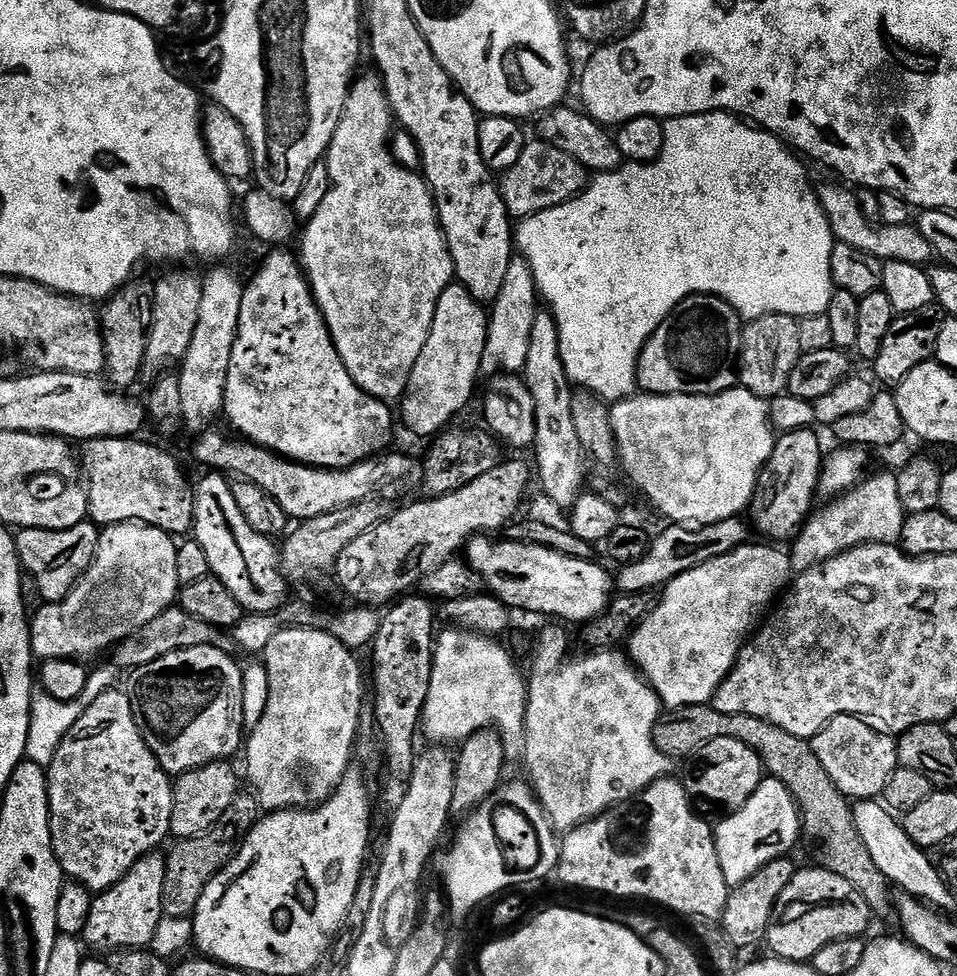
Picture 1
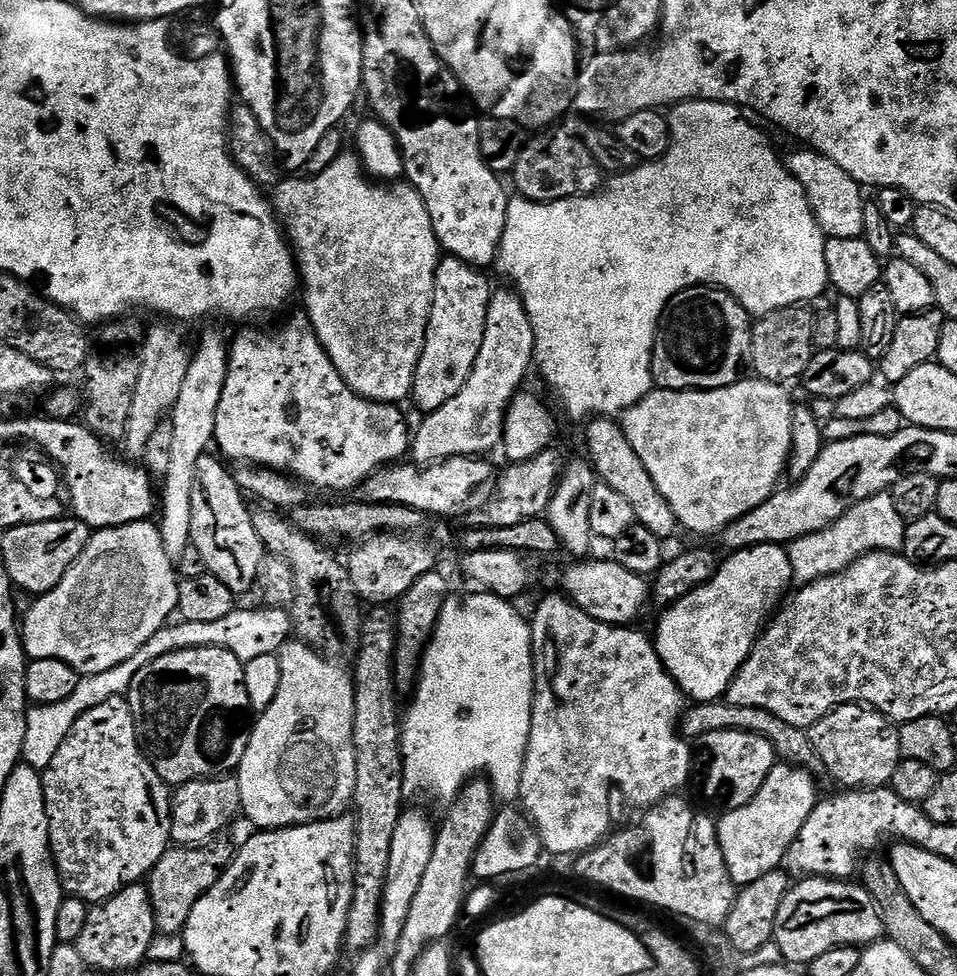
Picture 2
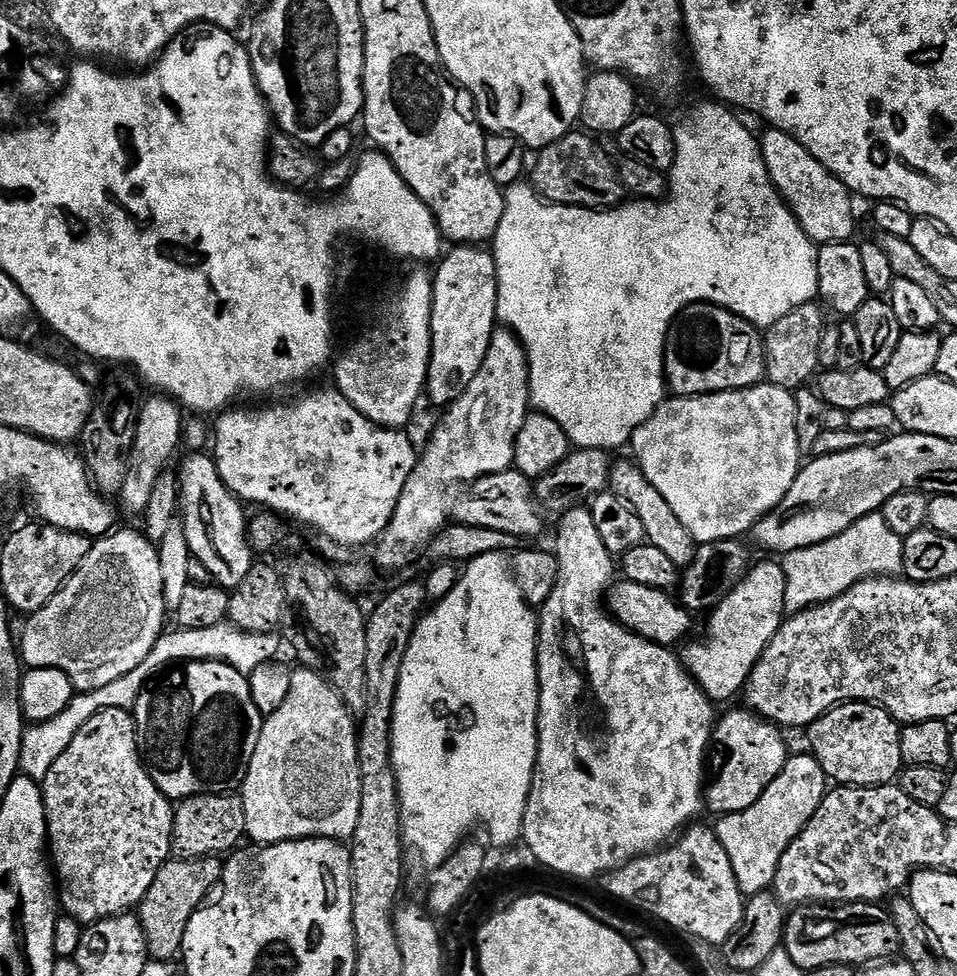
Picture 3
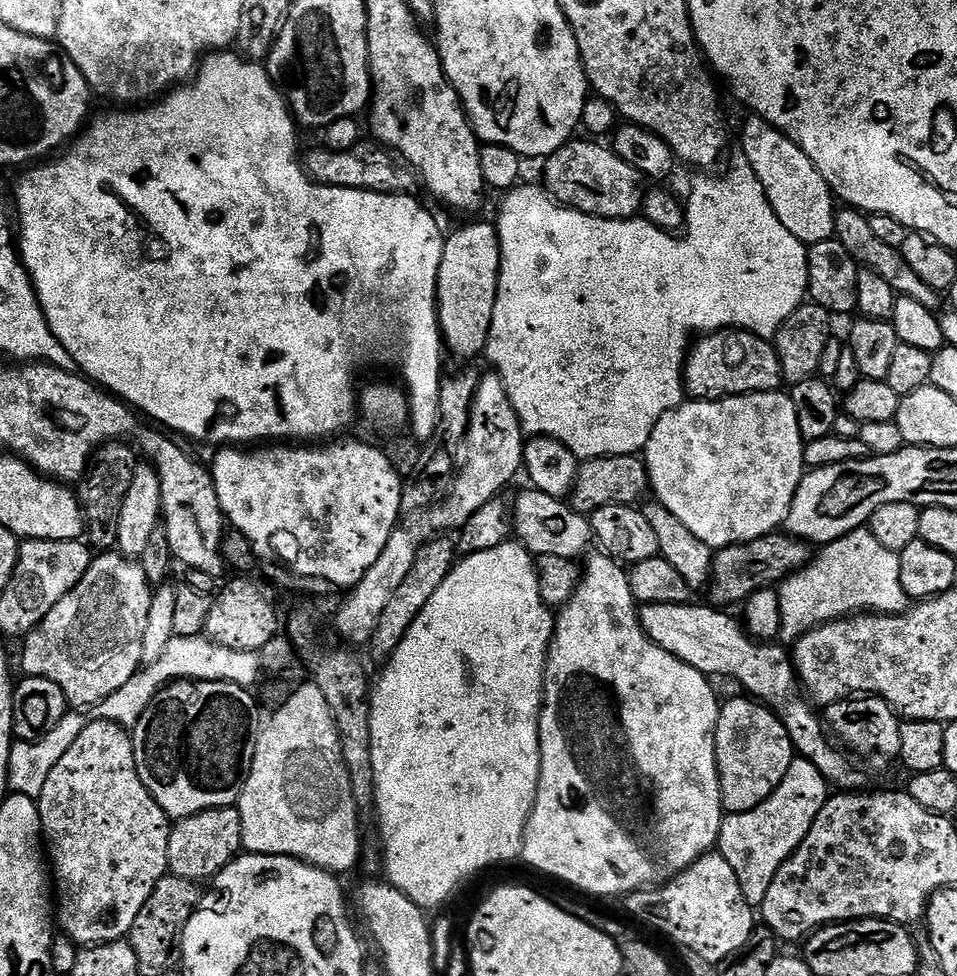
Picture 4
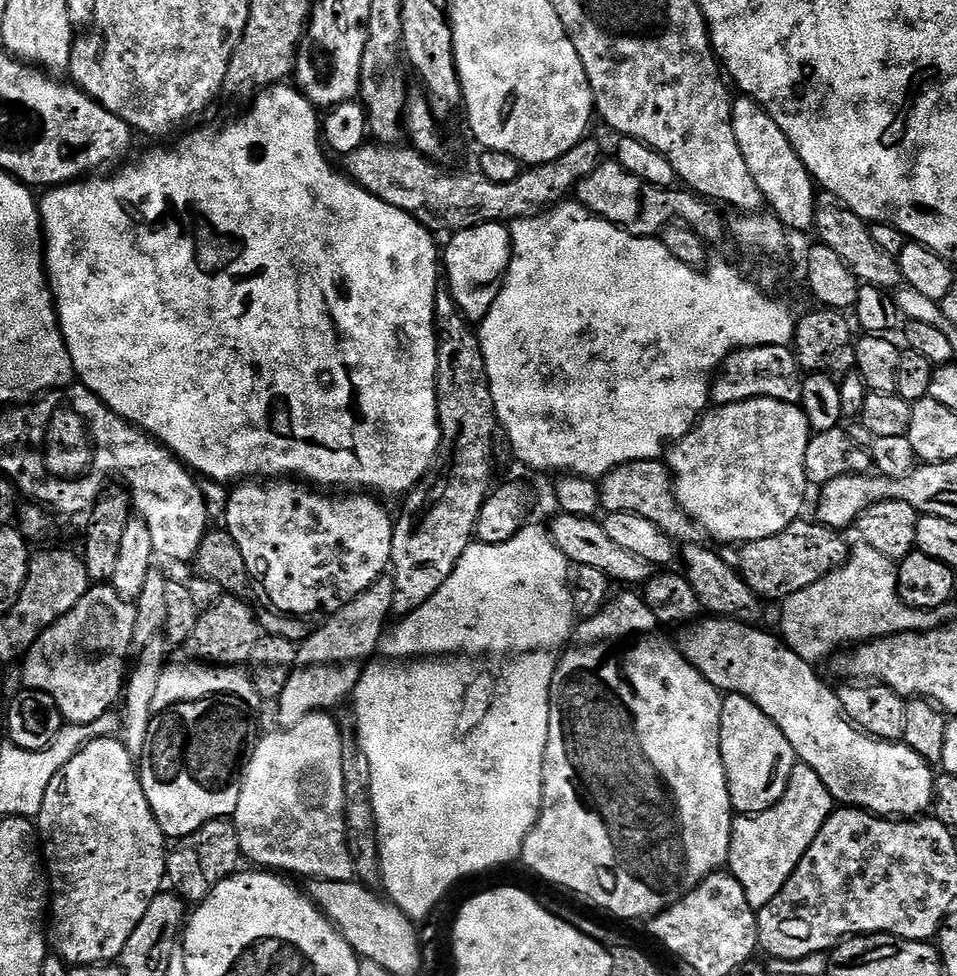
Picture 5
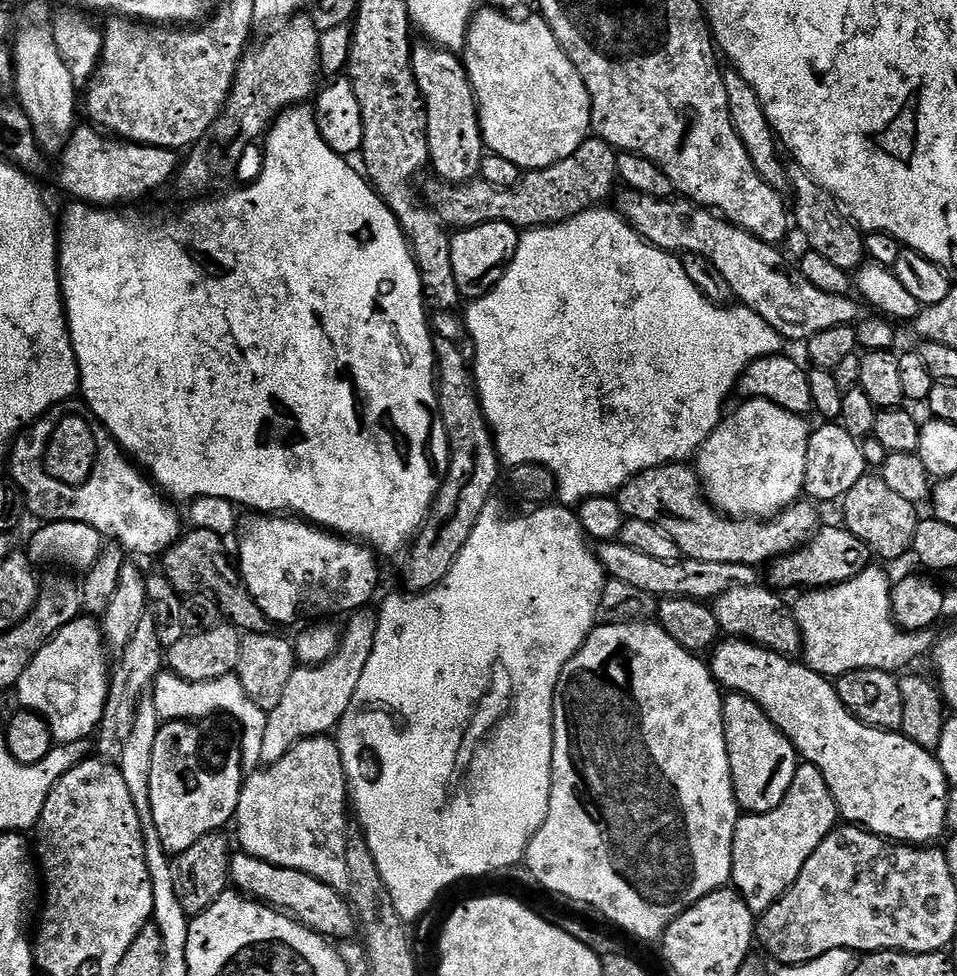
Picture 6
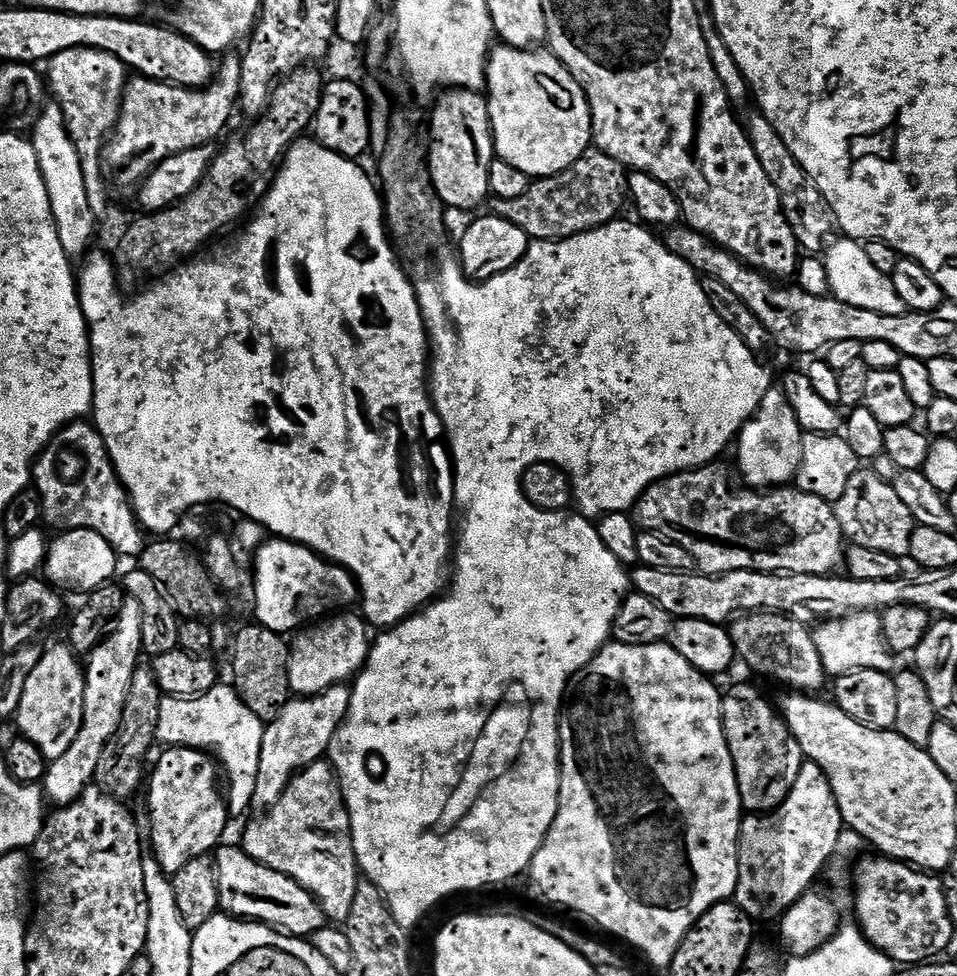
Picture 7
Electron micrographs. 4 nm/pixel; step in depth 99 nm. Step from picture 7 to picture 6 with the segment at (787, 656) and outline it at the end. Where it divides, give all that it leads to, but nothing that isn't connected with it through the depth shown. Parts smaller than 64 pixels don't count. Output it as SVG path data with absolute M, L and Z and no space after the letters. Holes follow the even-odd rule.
M760 582L750 586L734 586L716 597L711 610L718 618L718 626L725 637L748 640L751 644L769 648L771 652L796 658L804 647L802 634L793 605L787 604L780 596L783 595L779 591Z

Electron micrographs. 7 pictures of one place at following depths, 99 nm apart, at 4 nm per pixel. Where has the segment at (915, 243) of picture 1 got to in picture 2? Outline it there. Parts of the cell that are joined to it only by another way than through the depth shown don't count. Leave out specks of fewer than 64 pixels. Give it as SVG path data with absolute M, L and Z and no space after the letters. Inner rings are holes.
M809 148L799 149L786 158L788 172L803 186L819 228L827 239L832 238L862 238L865 228L864 203L861 185L850 174L842 170L836 162L820 155Z

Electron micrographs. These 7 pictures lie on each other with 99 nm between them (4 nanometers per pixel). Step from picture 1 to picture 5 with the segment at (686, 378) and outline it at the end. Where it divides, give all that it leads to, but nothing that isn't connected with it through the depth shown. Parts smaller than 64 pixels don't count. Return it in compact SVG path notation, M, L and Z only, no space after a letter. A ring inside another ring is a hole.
M791 347L740 348L731 352L720 365L712 380L710 396L717 405L737 404L759 396L769 396L787 404L799 404L801 383L802 369L796 363L796 354Z

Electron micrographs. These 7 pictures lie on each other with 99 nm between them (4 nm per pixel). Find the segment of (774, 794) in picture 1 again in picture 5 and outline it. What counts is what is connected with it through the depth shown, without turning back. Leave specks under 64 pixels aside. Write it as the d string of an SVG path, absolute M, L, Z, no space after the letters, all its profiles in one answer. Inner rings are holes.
M797 763L792 771L786 794L778 803L770 806L770 810L757 812L754 816L740 814L733 819L726 868L742 886L742 890L746 890L746 902L750 902L754 910L765 908L774 898L774 894L778 894L778 890L786 886L790 874L794 874L798 862L802 862L806 850L810 850L810 842L818 838L818 830L822 830L826 818L832 811L834 811L834 801L830 790L826 790L822 778L818 778L818 774L810 766Z

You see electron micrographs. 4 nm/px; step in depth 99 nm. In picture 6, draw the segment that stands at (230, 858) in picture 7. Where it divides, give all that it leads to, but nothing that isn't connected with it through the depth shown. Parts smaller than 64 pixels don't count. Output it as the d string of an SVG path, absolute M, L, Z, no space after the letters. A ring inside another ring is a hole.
M236 854L232 857L230 880L243 895L277 910L283 910L319 936L348 938L353 935L351 932L355 930L356 924L358 928L357 913L342 893L302 870L290 870L247 854Z

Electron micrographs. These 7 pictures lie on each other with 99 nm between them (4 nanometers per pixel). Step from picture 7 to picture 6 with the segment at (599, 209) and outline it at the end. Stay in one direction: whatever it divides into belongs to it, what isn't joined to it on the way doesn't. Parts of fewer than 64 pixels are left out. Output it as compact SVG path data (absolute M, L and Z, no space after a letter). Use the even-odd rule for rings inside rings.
M589 138L580 143L578 150L574 150L570 158L562 158L562 162L554 162L554 166L525 171L517 184L509 188L499 188L482 178L469 180L467 184L450 184L439 178L432 178L425 188L423 185L422 195L428 207L433 208L441 221L452 230L473 228L490 222L506 222L518 230L546 228L553 224L565 224L578 214L588 212L591 208L599 208L608 195L613 195L612 187L617 187L618 184L617 155L617 149L605 140Z

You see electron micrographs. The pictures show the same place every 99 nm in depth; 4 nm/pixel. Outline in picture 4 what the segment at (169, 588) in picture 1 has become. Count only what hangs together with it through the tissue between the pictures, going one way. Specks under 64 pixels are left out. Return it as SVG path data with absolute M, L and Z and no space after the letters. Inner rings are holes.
M108 550L97 555L93 559L92 565L86 570L82 582L78 582L78 586L74 586L74 590L70 590L70 594L66 594L66 598L62 598L62 602L58 602L58 606L54 606L54 610L50 610L50 614L46 614L46 618L42 618L42 622L33 632L29 632L27 636L23 637L24 653L20 656L20 664L24 667L24 670L22 670L23 675L48 678L50 682L56 682L73 709L88 710L91 709L93 704L101 704L107 696L114 694L122 686L126 686L126 682L130 682L130 678L135 676L142 667L143 632L146 630L147 615L150 614L153 591L153 585L149 584L140 562L116 550Z

